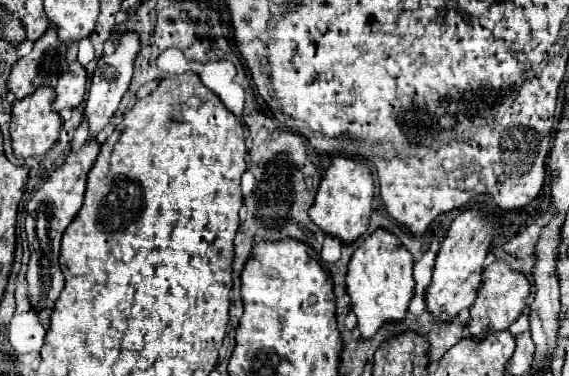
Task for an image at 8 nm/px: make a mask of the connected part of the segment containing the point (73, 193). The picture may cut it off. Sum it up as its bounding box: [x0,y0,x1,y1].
[25,139,99,331]

